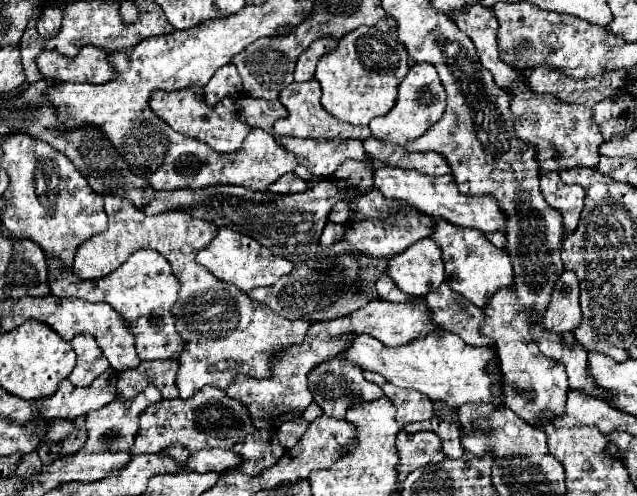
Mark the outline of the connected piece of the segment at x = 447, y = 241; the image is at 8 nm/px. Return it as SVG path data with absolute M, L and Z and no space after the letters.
M435 221L435 233L431 237L443 251L445 259L445 283L471 301L477 307L487 305L489 297L513 283L513 269L511 259L503 249L497 249L493 243L485 239L485 235L477 229L461 229L447 221Z

